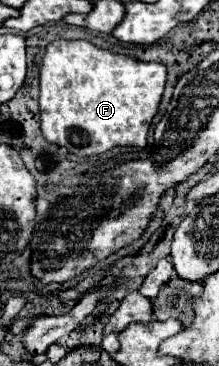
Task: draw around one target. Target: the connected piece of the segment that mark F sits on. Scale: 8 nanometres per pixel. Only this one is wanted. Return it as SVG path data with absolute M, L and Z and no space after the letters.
M55 40L47 46L41 64L41 132L45 140L65 146L77 156L103 154L115 146L145 148L151 120L157 114L167 82L167 68L159 62L139 62L93 46L87 40Z

